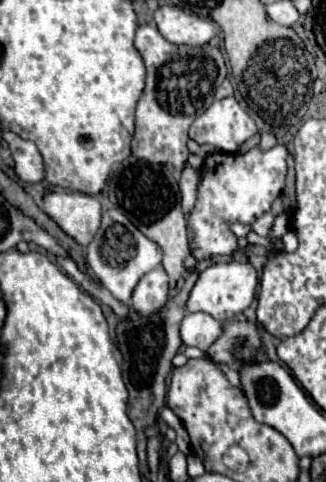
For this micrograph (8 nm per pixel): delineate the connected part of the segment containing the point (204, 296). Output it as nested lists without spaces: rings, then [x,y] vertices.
[[[235,261],[215,263],[199,273],[199,279],[189,293],[185,311],[187,313],[203,311],[213,319],[217,319],[219,323],[223,323],[227,319],[233,319],[237,313],[245,311],[251,305],[251,301],[255,299],[255,287],[257,287],[257,271],[253,269],[251,263],[235,263]]]

